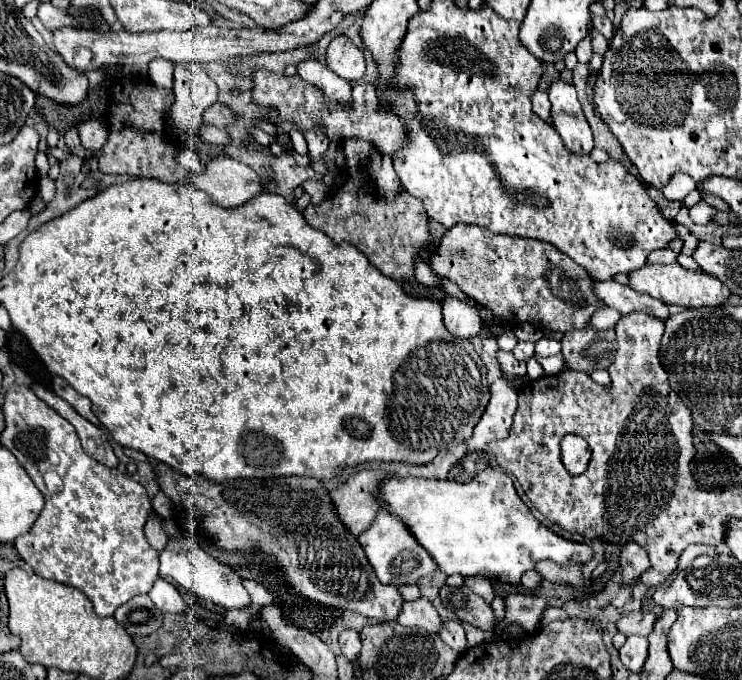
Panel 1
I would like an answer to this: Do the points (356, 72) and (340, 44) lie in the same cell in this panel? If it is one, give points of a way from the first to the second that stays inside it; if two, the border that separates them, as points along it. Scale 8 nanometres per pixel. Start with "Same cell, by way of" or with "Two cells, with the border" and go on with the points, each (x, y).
Same cell, by way of (335, 65)

